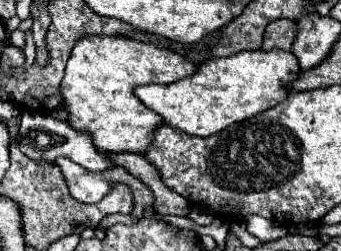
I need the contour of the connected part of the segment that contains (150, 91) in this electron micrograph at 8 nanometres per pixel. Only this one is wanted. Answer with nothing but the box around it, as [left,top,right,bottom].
[135,50,299,136]

